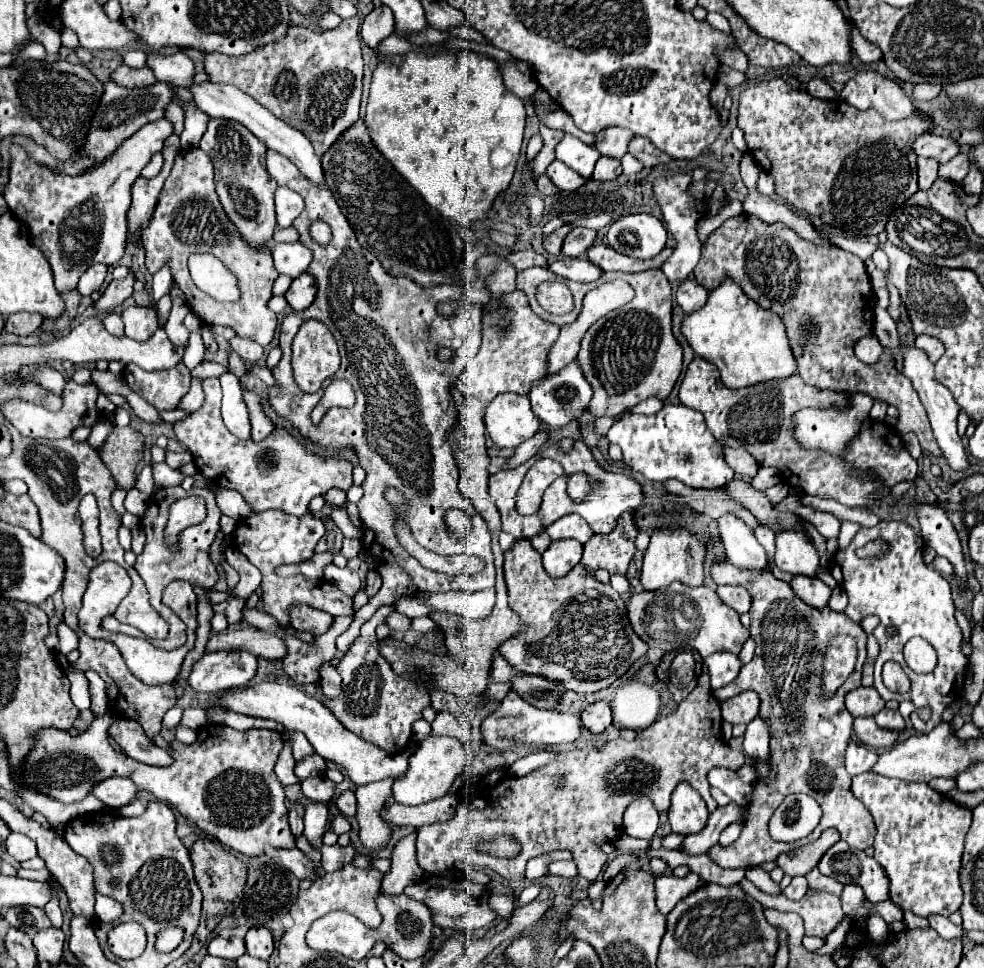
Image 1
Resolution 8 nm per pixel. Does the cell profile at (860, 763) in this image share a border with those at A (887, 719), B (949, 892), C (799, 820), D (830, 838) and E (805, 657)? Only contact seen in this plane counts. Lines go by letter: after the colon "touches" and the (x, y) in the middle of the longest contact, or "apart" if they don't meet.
A: apart
B: touches (861, 773)
C: apart
D: apart
E: touches (844, 760)

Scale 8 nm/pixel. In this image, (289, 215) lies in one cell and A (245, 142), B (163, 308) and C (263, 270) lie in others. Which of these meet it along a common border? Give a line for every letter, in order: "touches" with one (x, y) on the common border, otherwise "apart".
A: touches (274, 207)
B: apart
C: apart

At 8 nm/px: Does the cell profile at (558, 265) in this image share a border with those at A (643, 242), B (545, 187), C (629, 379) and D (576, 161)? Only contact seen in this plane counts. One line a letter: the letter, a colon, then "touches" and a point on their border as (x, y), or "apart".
A: apart
B: apart
C: touches (572, 280)
D: apart

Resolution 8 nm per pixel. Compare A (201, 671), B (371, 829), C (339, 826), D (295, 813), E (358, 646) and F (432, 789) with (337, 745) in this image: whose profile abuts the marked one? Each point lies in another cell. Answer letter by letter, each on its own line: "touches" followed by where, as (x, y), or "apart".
A: touches (232, 690)
B: touches (376, 781)
C: apart
D: apart
E: touches (359, 735)
F: touches (407, 766)

